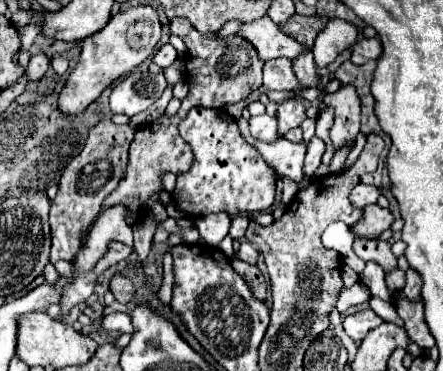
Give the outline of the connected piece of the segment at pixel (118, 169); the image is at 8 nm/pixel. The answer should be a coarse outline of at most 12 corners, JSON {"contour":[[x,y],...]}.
{"contour":[[104,118],[64,168],[50,260],[70,262],[126,174],[134,130]]}

